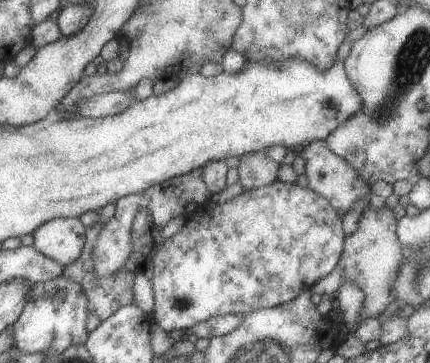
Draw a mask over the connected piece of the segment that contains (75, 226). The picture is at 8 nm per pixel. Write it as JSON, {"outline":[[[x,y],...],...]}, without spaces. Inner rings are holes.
{"outline":[[[79,217],[51,219],[34,232],[34,246],[63,268],[77,262],[86,245],[85,224]]]}

